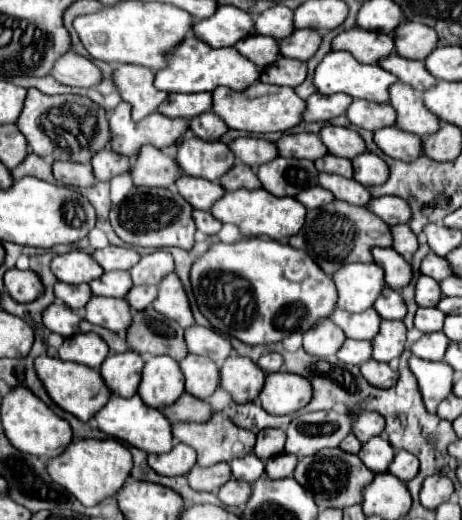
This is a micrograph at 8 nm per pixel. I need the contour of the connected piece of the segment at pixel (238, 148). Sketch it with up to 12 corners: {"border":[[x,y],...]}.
{"border":[[256,137],[234,139],[230,151],[256,169],[278,157],[276,145]]}

